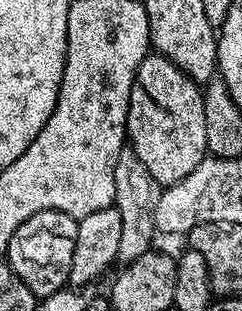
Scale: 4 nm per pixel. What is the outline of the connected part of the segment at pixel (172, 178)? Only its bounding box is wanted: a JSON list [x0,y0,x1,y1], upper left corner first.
[127,52,208,188]

